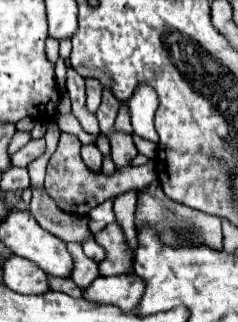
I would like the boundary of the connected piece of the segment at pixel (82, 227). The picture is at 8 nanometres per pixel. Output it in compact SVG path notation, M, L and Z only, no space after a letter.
M32 189L32 203L30 203L30 213L34 219L52 235L60 237L62 241L86 241L92 239L92 231L88 227L86 217L80 215L70 215L64 213L56 207L56 203L46 195L46 191Z

